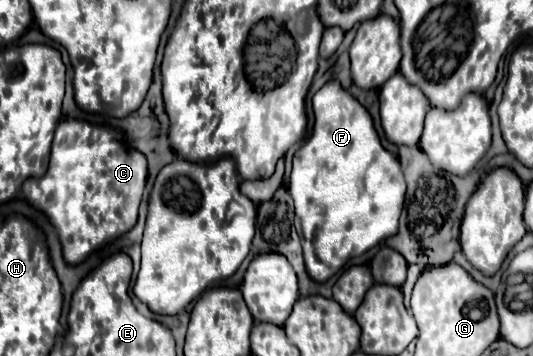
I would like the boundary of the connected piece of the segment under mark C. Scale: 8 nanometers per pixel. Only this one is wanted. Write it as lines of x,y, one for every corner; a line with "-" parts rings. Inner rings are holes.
64,120
60,124
62,126
56,128
56,136
52,142
52,156
50,156
50,166
46,174
42,178
28,178
22,186
22,192
28,204
44,212
50,224
56,228
66,264
76,266
84,262
86,256
94,248
98,248
104,240
108,238
116,240
136,224
138,206
144,194
148,170
146,170
144,154
132,148
126,148
114,130
92,126
84,120

